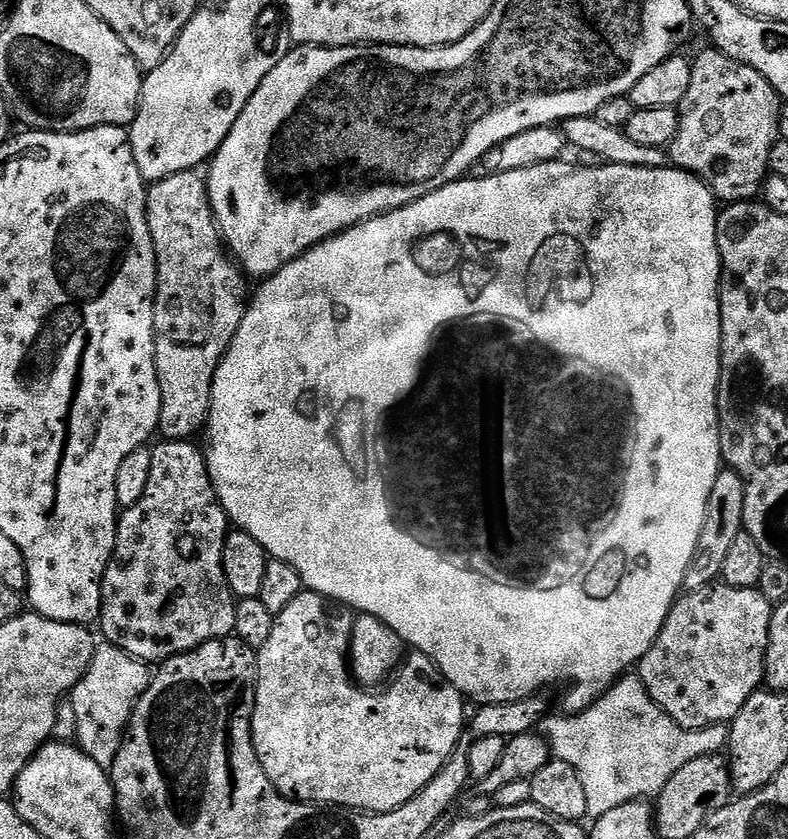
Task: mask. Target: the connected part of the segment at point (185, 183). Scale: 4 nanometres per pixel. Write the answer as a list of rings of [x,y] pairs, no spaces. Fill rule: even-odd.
[[[193,170],[191,172],[179,172],[174,174],[170,178],[162,178],[161,180],[155,181],[148,188],[148,225],[150,226],[150,234],[152,235],[152,241],[154,242],[154,250],[156,251],[156,301],[154,302],[154,334],[156,335],[156,369],[158,370],[158,386],[162,390],[162,410],[160,411],[160,427],[158,429],[159,435],[163,437],[164,440],[187,440],[191,441],[192,436],[201,435],[202,429],[207,425],[208,415],[212,409],[212,387],[214,386],[214,378],[216,377],[216,371],[218,366],[222,362],[222,358],[228,353],[228,347],[230,342],[234,338],[234,334],[238,334],[238,326],[242,326],[244,321],[244,313],[248,311],[248,306],[250,303],[250,288],[244,285],[244,280],[246,281],[246,276],[243,271],[238,267],[235,259],[230,255],[225,242],[224,237],[220,234],[220,227],[216,224],[216,215],[212,213],[212,202],[208,197],[208,185],[206,183],[205,177],[201,175],[199,171]]]

